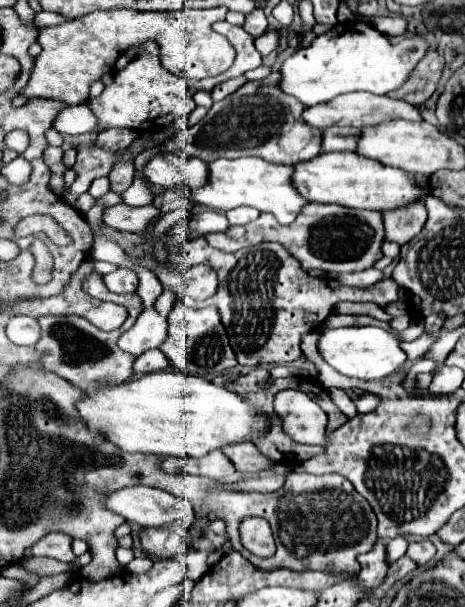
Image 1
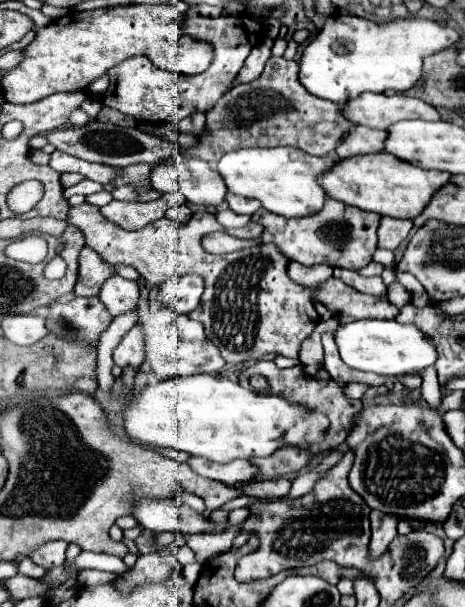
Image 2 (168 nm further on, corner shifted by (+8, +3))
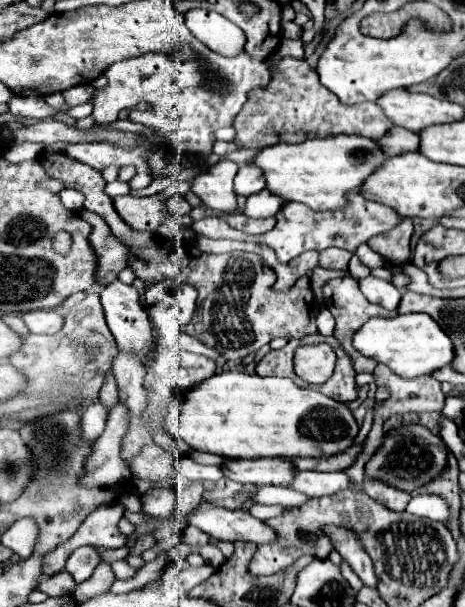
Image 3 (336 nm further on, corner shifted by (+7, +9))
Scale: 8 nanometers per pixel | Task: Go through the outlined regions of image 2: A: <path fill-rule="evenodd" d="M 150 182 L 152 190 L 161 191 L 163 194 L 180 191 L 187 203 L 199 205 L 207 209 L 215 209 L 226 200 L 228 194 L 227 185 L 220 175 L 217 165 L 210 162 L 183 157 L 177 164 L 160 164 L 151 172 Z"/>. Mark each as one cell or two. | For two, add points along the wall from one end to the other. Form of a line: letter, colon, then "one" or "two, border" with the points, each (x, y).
A: one

